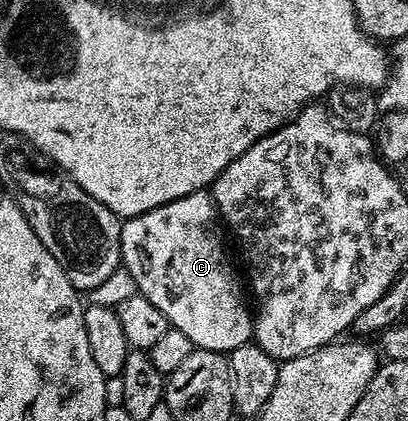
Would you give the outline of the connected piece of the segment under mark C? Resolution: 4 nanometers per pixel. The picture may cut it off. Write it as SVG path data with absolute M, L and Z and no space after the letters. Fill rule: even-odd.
M210 192L190 193L153 211L126 218L122 226L122 268L127 268L137 292L149 299L149 303L153 303L153 307L157 307L161 315L165 315L170 328L189 335L194 348L212 349L224 355L252 340L253 313L248 302L247 305L243 302L244 286L243 289L239 286L239 281L235 278L235 269L223 250L223 241L219 238L221 221Z

